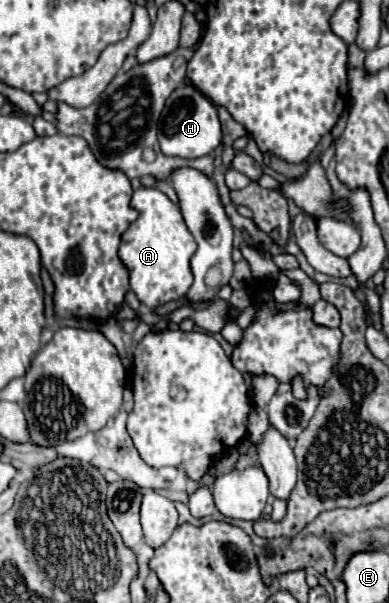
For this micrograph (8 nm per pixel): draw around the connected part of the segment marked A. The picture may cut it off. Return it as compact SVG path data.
M139 188L131 196L131 208L139 212L139 218L123 232L119 246L119 260L129 270L129 286L149 308L157 308L165 302L181 298L193 284L189 260L197 250L197 244L185 226L179 206L175 206L159 188Z

